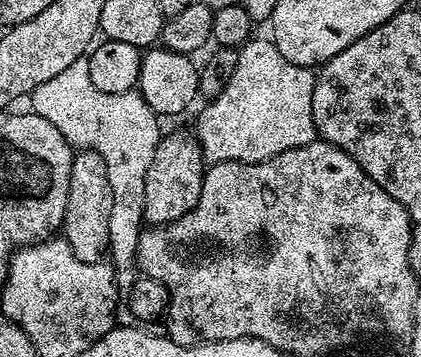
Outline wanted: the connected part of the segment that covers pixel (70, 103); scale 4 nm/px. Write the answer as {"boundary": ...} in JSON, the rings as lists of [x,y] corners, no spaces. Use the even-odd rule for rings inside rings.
{"boundary":[[[85,58],[39,85],[31,95],[32,111],[47,120],[77,150],[97,152],[106,164],[113,205],[109,212],[108,255],[115,269],[115,283],[120,295],[133,290],[141,277],[138,267],[140,236],[143,231],[145,177],[163,135],[159,116],[149,108],[137,90],[129,93],[105,93],[94,87]]]}

